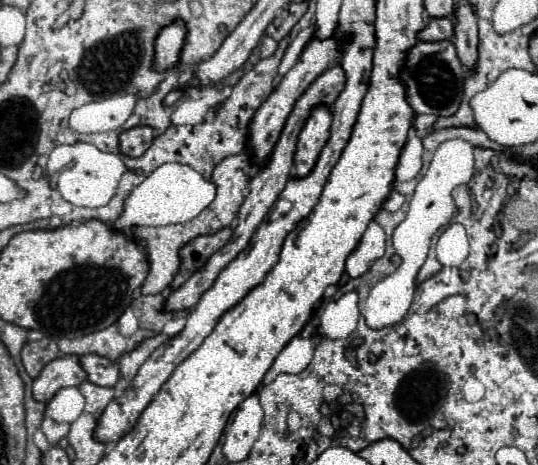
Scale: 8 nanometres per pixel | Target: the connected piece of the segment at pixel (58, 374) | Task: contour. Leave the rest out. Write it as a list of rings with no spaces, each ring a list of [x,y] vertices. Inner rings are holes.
[[[59,356],[57,360],[51,360],[33,380],[33,398],[37,402],[47,402],[57,390],[85,382],[87,376],[77,360],[77,356]]]

